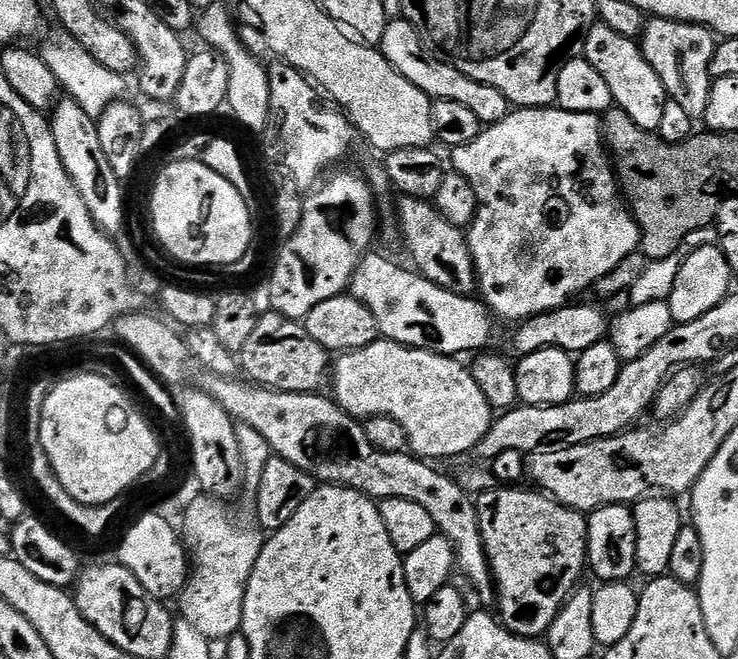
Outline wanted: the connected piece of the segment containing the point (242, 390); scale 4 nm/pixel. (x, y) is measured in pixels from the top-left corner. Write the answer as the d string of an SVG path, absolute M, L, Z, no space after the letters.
M204 372L201 377L199 387L202 391L206 394L210 394L210 398L214 398L218 402L218 406L222 406L222 410L226 410L226 414L230 414L237 425L245 424L254 430L258 430L258 434L262 434L262 438L266 438L269 448L272 449L275 455L280 456L286 462L290 462L294 466L298 466L298 470L306 470L306 474L310 474L321 485L337 484L340 488L353 488L354 490L361 492L363 496L369 496L371 500L375 500L377 502L385 500L386 498L406 498L410 502L418 502L418 506L423 506L424 509L430 510L430 518L434 518L437 533L446 537L450 542L450 546L454 550L454 554L456 555L456 568L458 569L459 575L461 572L461 574L468 579L469 586L472 587L478 595L480 595L480 600L484 603L481 605L488 606L488 604L491 605L493 603L494 585L492 582L492 571L490 570L490 562L486 558L486 550L484 549L484 543L482 542L480 523L478 522L478 514L476 513L476 501L473 493L467 492L465 488L461 486L459 479L452 477L451 480L446 473L435 472L435 470L432 469L435 467L433 467L429 461L415 454L409 454L407 451L383 452L382 450L378 450L374 445L372 445L370 438L366 438L363 423L361 423L357 417L341 410L335 399L329 398L327 395L324 397L324 394L317 394L315 392L276 392L273 388L262 388L259 384L245 382L240 378L233 378L231 376L215 376L213 372Z

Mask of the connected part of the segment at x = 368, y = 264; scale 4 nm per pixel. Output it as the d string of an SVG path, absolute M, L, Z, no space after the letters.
M372 250L352 275L350 294L374 314L383 339L453 358L459 357L459 352L475 353L491 345L488 343L496 332L497 321L483 300L451 292L408 268Z

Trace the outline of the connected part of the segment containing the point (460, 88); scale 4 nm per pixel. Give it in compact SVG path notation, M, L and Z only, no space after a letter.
M389 19L378 47L386 58L386 62L390 62L390 66L394 66L394 70L398 70L398 74L402 74L402 78L414 82L414 86L418 86L418 90L422 90L433 100L449 100L459 102L461 106L467 106L472 113L478 114L481 125L484 126L502 122L502 118L508 116L510 105L504 95L498 90L494 90L494 86L486 86L466 74L462 74L452 64L446 63L436 53L431 52L422 42L422 38L416 32L416 27L409 20Z

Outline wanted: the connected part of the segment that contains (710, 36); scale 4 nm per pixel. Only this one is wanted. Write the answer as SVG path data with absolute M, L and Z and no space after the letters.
M657 16L645 23L638 43L646 62L654 66L654 74L662 78L662 86L668 91L668 99L685 108L692 121L703 121L706 102L710 102L713 81L710 62L718 43L712 29L703 24L690 24L686 20L667 20Z

